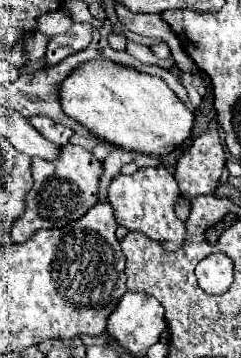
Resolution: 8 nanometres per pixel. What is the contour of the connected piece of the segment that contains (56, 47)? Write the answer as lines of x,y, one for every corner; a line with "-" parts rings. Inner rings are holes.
78,23
78,25
72,25
64,35
54,35
48,43
46,63
54,65
64,57
86,49
92,39
92,31
94,27
90,23

